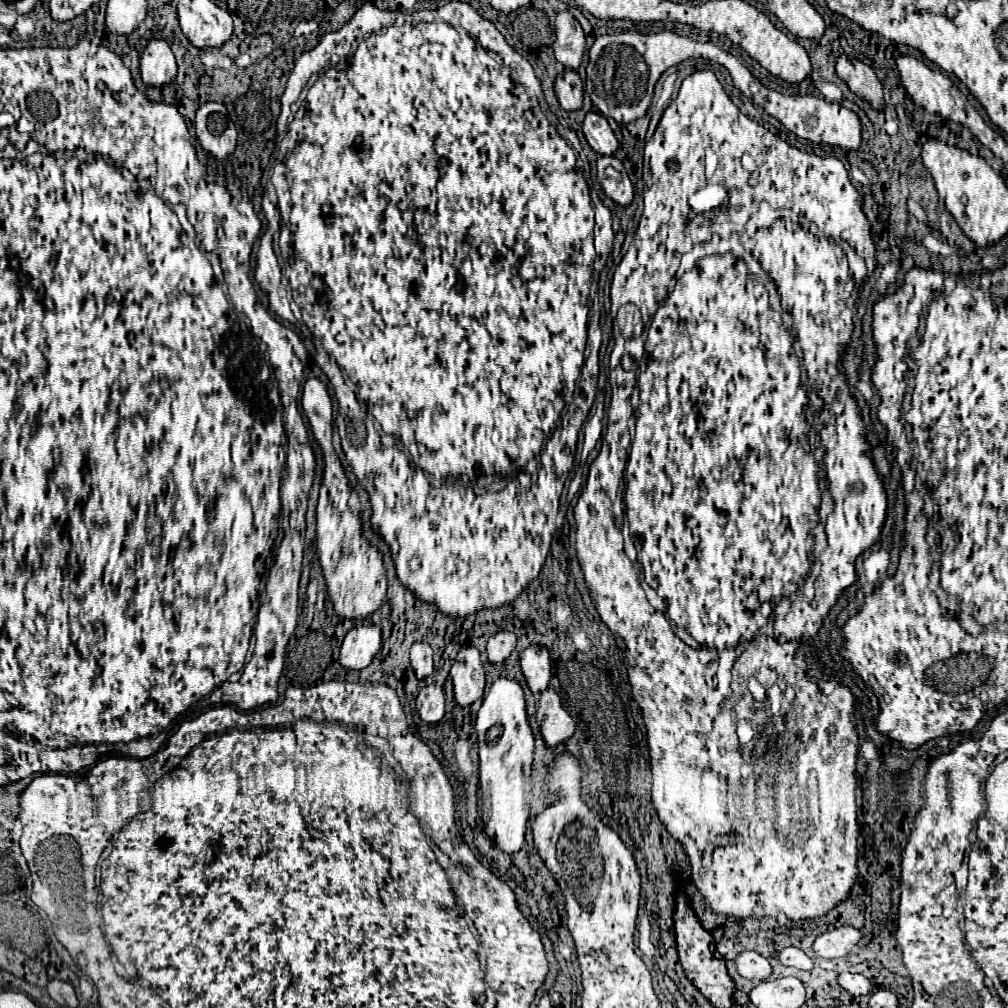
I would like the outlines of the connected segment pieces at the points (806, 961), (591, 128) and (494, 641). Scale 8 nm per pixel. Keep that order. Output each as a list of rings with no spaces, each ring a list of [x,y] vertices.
[[[785,948],[777,954],[777,960],[785,966],[793,966],[793,968],[799,968],[799,970],[811,970],[813,968],[813,960],[799,948]]]
[[[589,112],[583,120],[583,134],[589,142],[589,146],[603,156],[611,156],[615,154],[619,142],[611,130],[611,126],[607,124],[607,120],[599,114],[599,112]]]
[[[497,632],[487,642],[487,656],[491,664],[501,664],[509,658],[509,654],[515,650],[517,636],[513,632]]]

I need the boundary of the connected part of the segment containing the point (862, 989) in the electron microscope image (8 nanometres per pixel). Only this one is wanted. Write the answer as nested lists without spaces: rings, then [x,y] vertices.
[[[843,972],[843,974],[839,974],[837,982],[839,982],[839,986],[841,986],[843,990],[847,990],[847,992],[853,994],[853,996],[869,994],[869,990],[871,990],[871,982],[869,982],[865,976],[861,976],[861,974]]]

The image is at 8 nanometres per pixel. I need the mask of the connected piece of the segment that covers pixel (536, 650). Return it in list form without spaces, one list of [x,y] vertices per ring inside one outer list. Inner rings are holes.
[[[531,644],[521,652],[521,670],[527,686],[533,694],[543,692],[551,680],[551,658],[549,650],[539,644]]]

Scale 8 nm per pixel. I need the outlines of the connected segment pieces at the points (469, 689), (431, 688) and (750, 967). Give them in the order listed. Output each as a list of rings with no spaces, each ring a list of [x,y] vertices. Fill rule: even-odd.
[[[473,646],[461,648],[451,666],[451,678],[455,686],[455,702],[469,706],[483,696],[485,670],[479,658],[479,650]]]
[[[437,684],[423,686],[417,696],[417,714],[423,722],[439,722],[445,716],[445,692]]]
[[[741,952],[737,954],[735,958],[735,966],[737,966],[737,972],[743,976],[743,978],[749,978],[749,980],[767,980],[769,974],[771,974],[771,966],[767,962],[767,958],[763,958],[761,954],[757,952]]]

